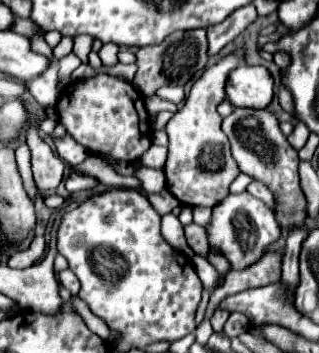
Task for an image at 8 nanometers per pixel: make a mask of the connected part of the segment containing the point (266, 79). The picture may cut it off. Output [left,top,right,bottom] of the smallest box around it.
[227,66,273,108]

